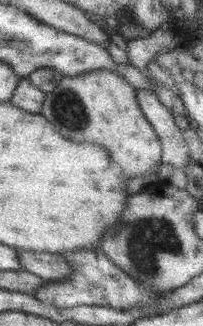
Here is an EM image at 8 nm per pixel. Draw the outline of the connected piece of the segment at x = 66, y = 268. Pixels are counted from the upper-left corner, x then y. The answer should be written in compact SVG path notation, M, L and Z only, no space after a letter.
M18 249L18 252L22 267L45 279L65 279L73 273L73 266L64 254L28 249Z

